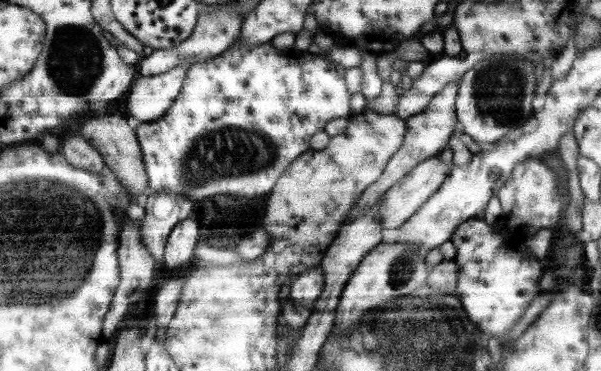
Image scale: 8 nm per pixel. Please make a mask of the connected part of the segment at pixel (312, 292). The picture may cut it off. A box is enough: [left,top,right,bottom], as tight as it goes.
[289,264,325,308]

